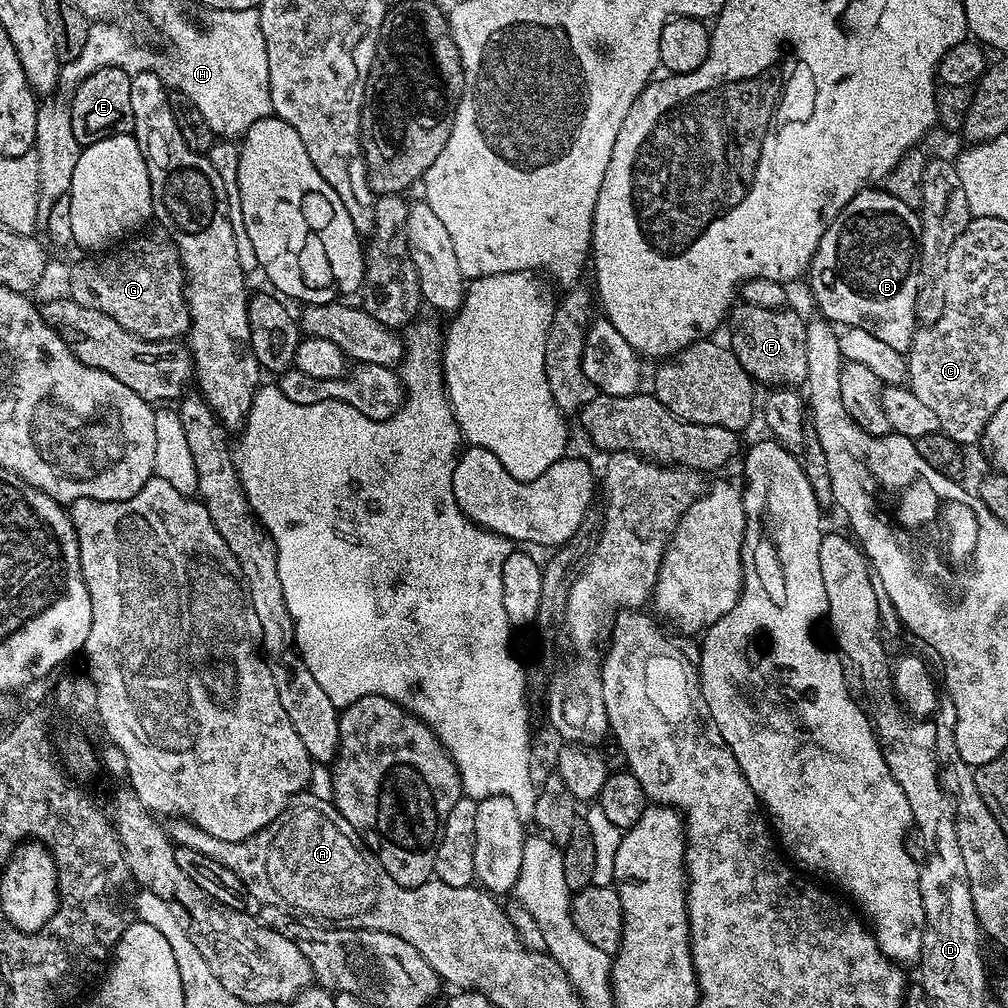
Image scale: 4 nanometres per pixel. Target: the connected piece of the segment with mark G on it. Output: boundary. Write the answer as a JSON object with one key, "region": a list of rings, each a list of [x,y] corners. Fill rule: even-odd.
{"region":[[[159,226],[153,229],[153,232],[141,231],[103,254],[93,255],[96,256],[93,260],[78,261],[68,276],[67,295],[74,302],[90,310],[102,310],[102,314],[110,314],[110,318],[114,318],[118,326],[130,330],[130,334],[138,334],[138,338],[175,340],[183,337],[188,331],[188,300],[184,297],[184,267],[180,261],[180,252],[168,231]]]}

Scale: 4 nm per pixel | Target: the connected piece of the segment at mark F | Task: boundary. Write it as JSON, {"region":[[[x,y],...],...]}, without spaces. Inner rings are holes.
{"region":[[[743,302],[737,303],[729,311],[726,317],[726,329],[728,328],[727,347],[742,362],[742,366],[748,371],[753,381],[768,386],[800,386],[808,378],[808,326],[805,317],[791,312],[791,307],[767,308],[766,306],[754,306]]]}

